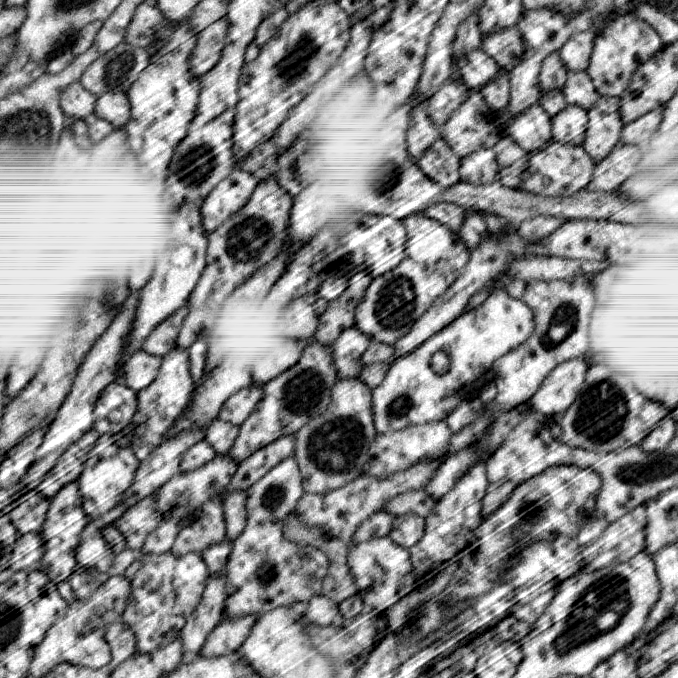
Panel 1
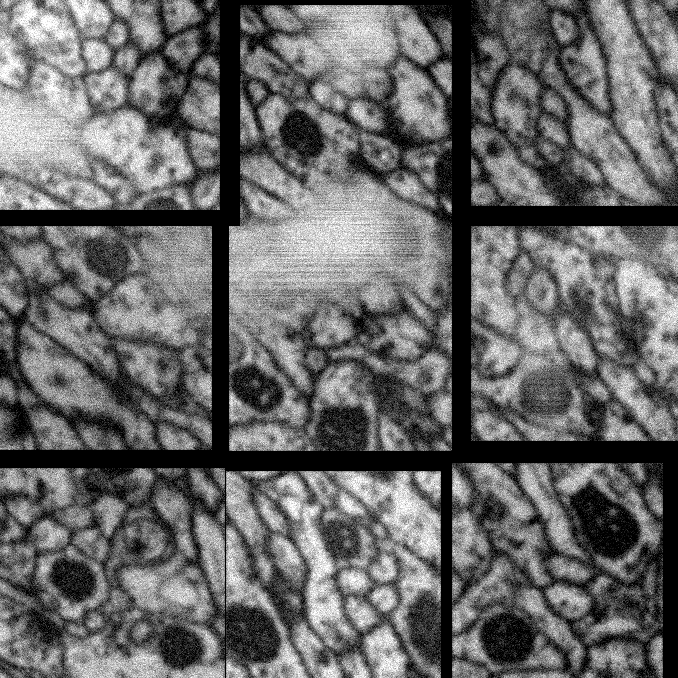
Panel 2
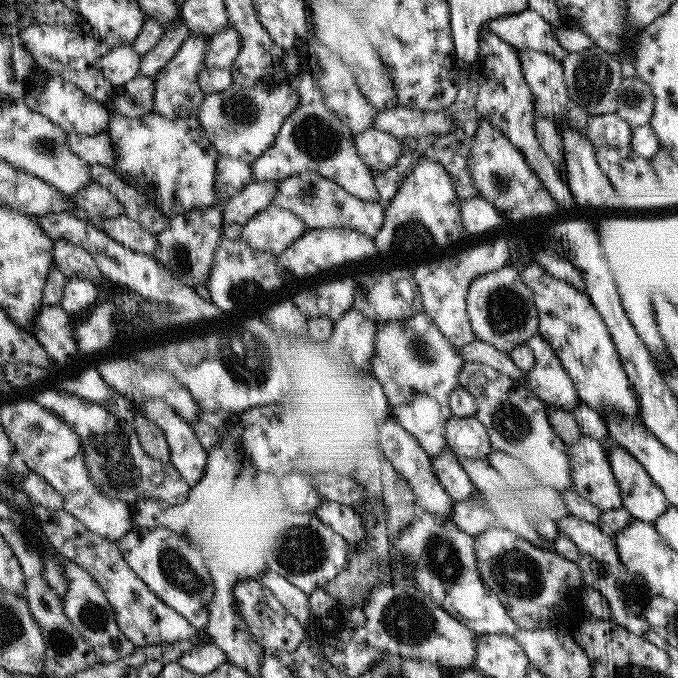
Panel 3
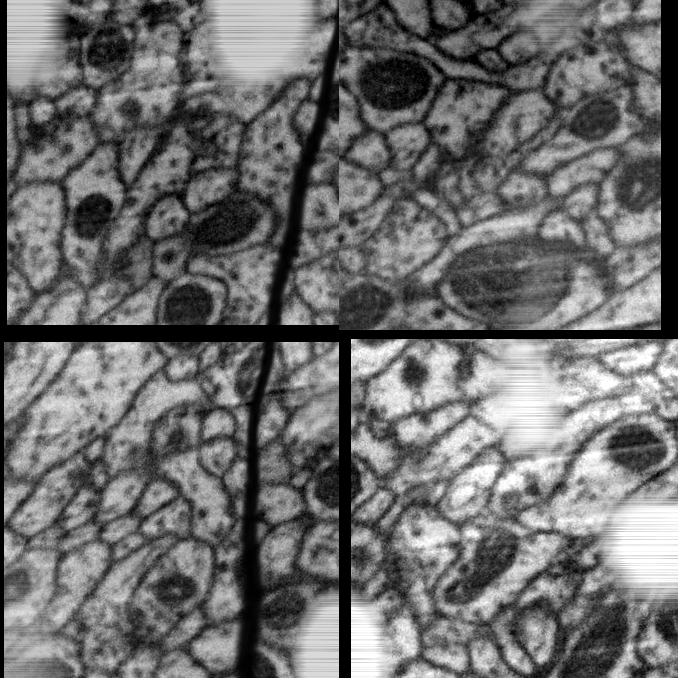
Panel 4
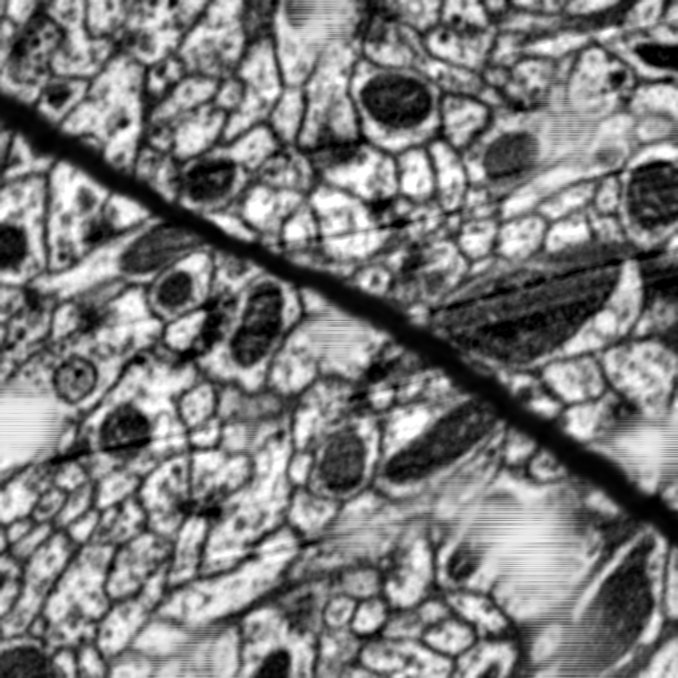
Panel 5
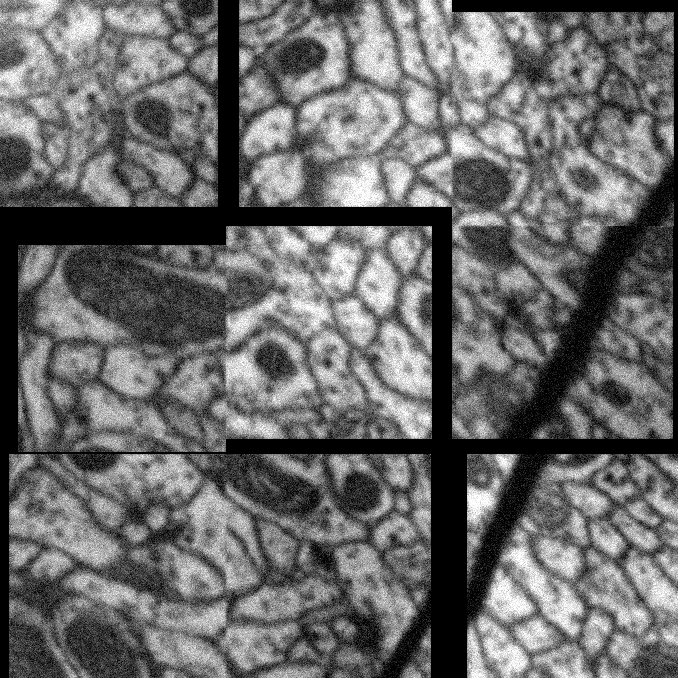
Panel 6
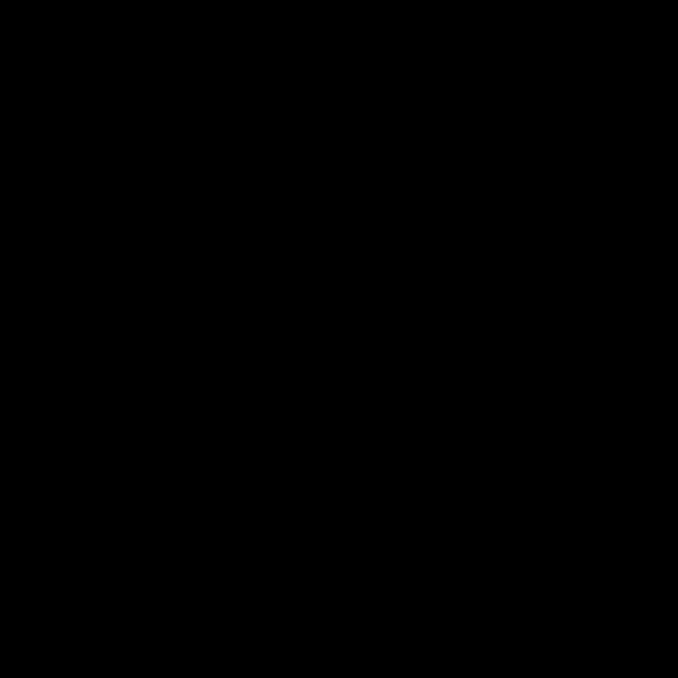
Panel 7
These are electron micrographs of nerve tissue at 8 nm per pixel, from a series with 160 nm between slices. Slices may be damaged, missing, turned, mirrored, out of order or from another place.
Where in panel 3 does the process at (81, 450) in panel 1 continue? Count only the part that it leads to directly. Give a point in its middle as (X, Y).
(639, 497)

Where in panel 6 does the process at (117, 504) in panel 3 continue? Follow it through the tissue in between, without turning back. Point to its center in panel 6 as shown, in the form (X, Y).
(133, 463)

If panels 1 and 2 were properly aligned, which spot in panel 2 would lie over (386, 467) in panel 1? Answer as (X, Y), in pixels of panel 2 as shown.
(64, 483)

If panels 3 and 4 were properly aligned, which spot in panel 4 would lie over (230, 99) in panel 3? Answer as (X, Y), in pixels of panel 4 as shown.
(423, 78)

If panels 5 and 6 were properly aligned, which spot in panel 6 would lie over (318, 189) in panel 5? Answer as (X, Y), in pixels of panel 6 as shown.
(371, 157)

